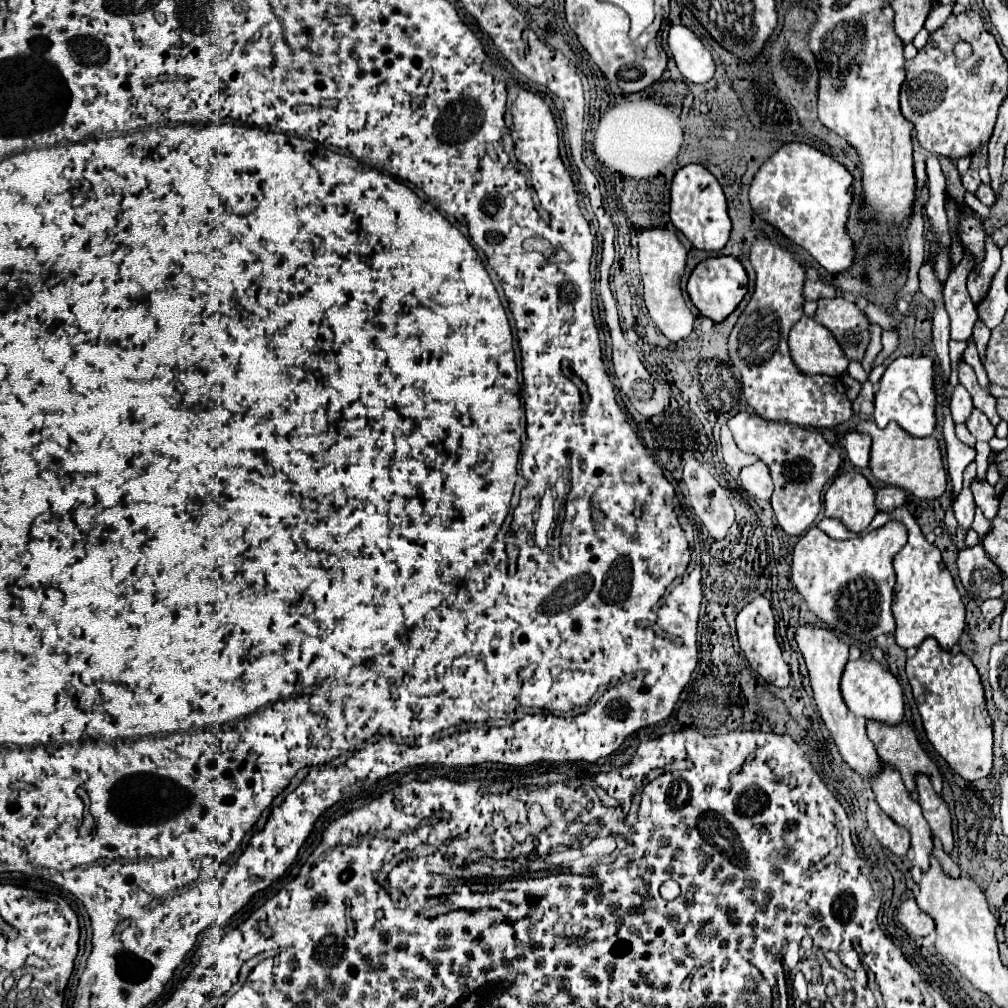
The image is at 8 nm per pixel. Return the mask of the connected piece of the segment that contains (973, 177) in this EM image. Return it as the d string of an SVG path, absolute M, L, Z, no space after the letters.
M968 170L966 174L960 176L960 180L962 180L962 184L968 192L976 192L976 188L980 186L980 176L978 176L976 170Z

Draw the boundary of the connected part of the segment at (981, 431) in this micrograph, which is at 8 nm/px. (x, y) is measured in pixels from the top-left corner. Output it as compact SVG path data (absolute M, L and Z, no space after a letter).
M972 410L972 416L970 420L966 422L970 434L976 438L976 440L984 440L984 442L990 442L990 438L994 438L994 426L990 424L990 420L980 412L980 410Z

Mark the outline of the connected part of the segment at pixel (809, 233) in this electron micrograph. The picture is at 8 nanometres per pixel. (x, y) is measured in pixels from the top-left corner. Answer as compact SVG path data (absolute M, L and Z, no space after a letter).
M786 144L782 146L774 156L770 156L758 174L754 176L754 182L750 186L750 202L752 208L772 226L776 226L786 238L790 238L794 244L802 246L812 254L812 258L826 268L830 274L840 274L852 268L854 264L854 242L848 236L846 220L852 204L852 174L834 158L818 152L816 148L808 144Z

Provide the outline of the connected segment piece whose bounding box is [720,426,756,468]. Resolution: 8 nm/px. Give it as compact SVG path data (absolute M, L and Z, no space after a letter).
M722 426L722 430L720 430L720 444L722 444L724 462L726 462L728 466L744 468L744 466L756 462L756 456L744 454L744 452L736 446L736 442L734 442L734 438L732 438L732 434L730 434L730 430L728 430L728 426Z

